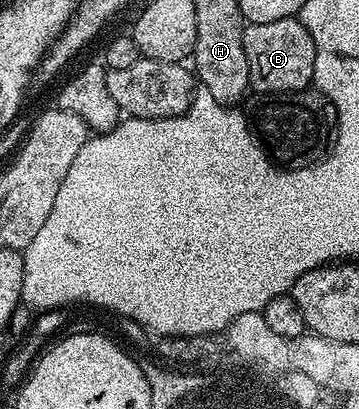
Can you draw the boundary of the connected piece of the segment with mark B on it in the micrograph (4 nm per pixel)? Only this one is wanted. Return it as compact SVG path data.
M288 16L275 22L246 23L243 50L247 54L249 80L256 93L298 92L313 84L315 42L300 19Z

